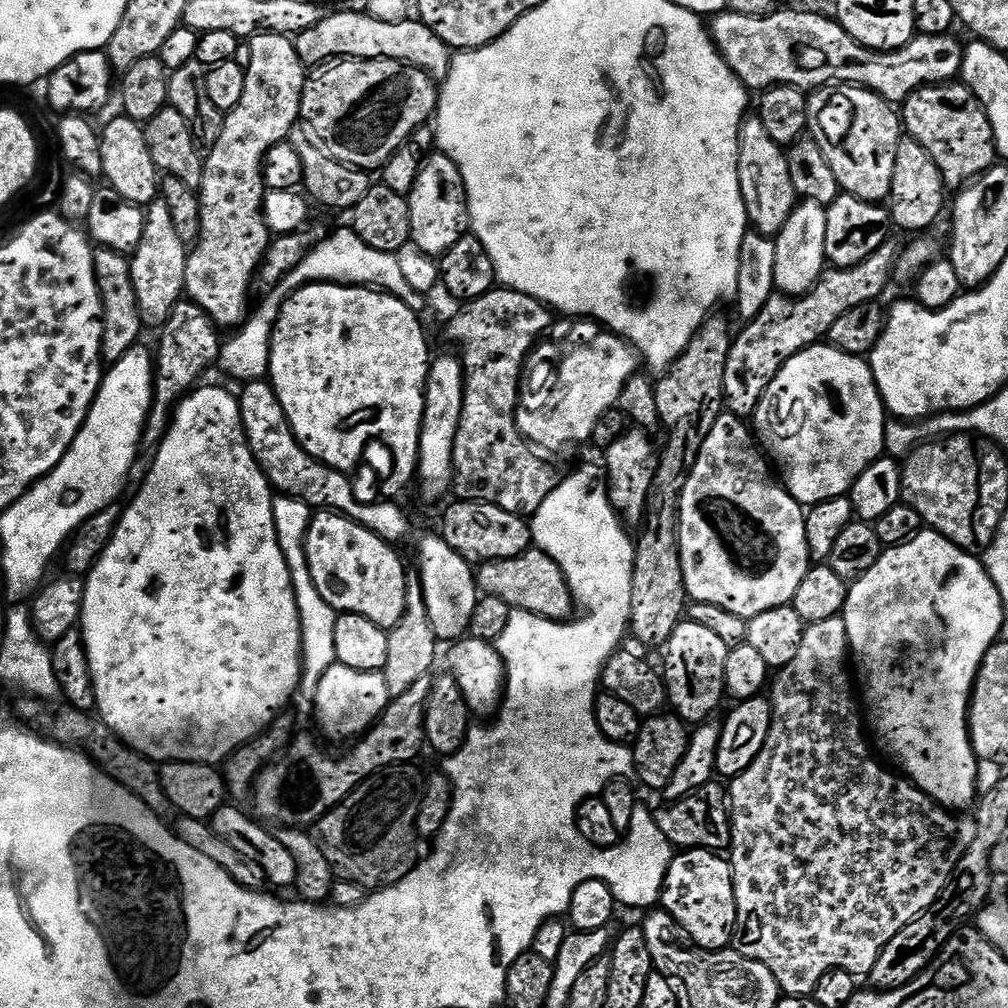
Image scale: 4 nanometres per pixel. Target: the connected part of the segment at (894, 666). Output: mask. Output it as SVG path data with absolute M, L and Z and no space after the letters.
M922 530L917 536L904 541L903 544L885 547L878 562L874 562L874 566L870 566L870 570L866 570L866 574L855 577L848 590L848 601L842 615L846 622L848 646L854 657L854 668L855 671L856 668L860 671L860 680L864 683L862 704L866 709L871 731L872 728L876 731L877 738L888 747L889 754L900 763L899 771L916 787L921 788L931 800L935 800L937 804L941 804L942 807L949 810L960 810L956 808L964 808L968 803L971 805L978 796L976 775L979 774L981 765L978 763L970 731L970 705L976 686L976 676L980 673L981 666L984 665L984 655L992 649L997 640L1001 639L1000 631L1006 622L1004 612L1006 612L1006 606L1002 602L1000 591L992 580L991 574L984 569L983 559L979 555L964 551L953 540L944 537L941 532L931 530Z

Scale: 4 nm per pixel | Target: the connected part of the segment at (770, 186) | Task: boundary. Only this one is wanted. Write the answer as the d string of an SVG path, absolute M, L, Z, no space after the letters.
M758 118L745 119L740 126L740 157L738 158L738 182L742 186L742 198L746 202L748 219L751 227L764 236L775 238L786 226L790 214L796 208L798 197L794 190L794 178L790 178L790 162L788 153L774 138L770 138L770 133L766 131L766 126Z

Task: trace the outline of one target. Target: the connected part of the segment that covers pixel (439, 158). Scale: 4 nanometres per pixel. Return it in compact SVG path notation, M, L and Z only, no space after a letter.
M437 150L428 157L418 174L418 182L414 182L407 197L410 206L411 243L416 244L418 250L433 258L439 258L448 253L454 242L469 235L466 186L458 166L446 153Z

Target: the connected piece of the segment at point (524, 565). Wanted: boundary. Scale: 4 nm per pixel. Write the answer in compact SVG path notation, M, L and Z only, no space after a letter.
M535 546L514 558L491 560L479 565L476 582L483 595L502 598L502 602L509 604L512 609L519 609L530 616L567 621L574 612L572 591L558 562Z

